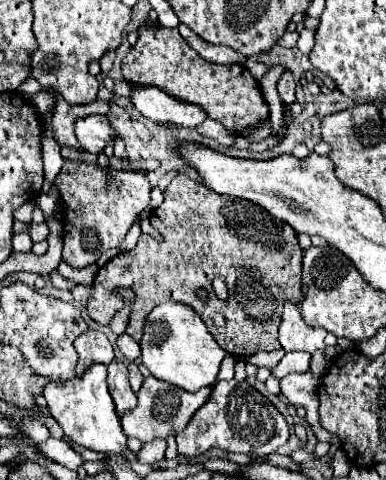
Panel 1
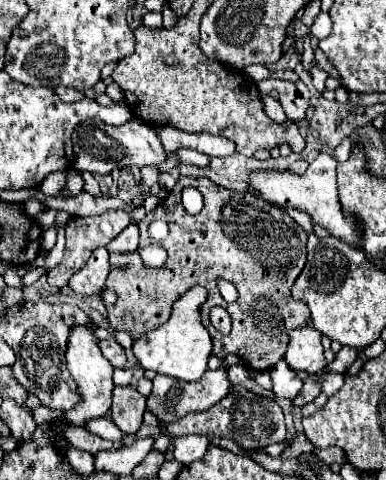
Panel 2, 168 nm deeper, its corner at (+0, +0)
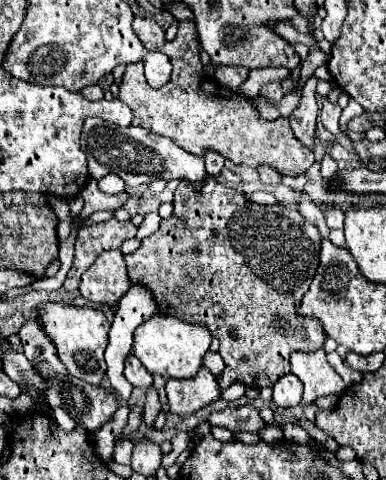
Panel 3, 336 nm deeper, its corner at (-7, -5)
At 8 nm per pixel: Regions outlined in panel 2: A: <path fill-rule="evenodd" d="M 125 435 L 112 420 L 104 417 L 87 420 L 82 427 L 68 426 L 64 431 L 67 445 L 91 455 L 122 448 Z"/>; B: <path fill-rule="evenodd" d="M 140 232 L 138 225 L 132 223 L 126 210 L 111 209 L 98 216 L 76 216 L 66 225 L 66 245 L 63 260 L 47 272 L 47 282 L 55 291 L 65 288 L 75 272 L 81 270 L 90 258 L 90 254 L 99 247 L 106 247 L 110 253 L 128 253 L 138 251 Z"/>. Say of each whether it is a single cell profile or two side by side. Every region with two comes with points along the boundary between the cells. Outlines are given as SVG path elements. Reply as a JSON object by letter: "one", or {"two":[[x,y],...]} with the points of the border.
{"A":{"two":[[82,427],[101,437],[112,440],[119,439],[121,441]]},"B":{"two":[[131,223],[118,234],[106,247]]}}

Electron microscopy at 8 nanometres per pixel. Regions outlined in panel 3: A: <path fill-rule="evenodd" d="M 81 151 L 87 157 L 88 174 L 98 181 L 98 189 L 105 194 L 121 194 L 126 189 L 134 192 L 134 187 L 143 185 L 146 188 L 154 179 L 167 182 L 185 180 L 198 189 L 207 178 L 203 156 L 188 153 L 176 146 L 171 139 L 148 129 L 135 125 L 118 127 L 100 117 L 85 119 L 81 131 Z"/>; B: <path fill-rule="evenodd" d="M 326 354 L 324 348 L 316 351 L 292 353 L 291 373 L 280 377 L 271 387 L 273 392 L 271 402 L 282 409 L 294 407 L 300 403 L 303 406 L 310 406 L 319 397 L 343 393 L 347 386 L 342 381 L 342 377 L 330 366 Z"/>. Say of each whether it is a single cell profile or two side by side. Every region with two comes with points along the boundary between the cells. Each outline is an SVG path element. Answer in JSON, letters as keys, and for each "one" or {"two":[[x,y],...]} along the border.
{"A":{"two":[[97,180],[108,173],[116,174],[123,181],[126,188]]},"B":{"two":[[291,373],[299,378],[302,386],[301,402]]}}

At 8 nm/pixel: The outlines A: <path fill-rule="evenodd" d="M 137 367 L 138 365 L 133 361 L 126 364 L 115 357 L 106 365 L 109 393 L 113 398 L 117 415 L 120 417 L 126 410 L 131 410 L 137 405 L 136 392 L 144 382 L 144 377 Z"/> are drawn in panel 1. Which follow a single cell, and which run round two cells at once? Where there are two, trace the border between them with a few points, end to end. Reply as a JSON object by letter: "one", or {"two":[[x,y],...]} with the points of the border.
{"A":{"two":[[126,364],[128,382],[130,388],[135,393]]}}

